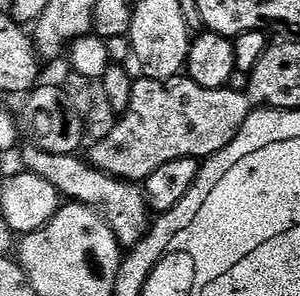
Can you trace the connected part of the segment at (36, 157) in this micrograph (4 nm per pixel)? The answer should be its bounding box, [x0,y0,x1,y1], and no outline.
[20,142,151,250]

